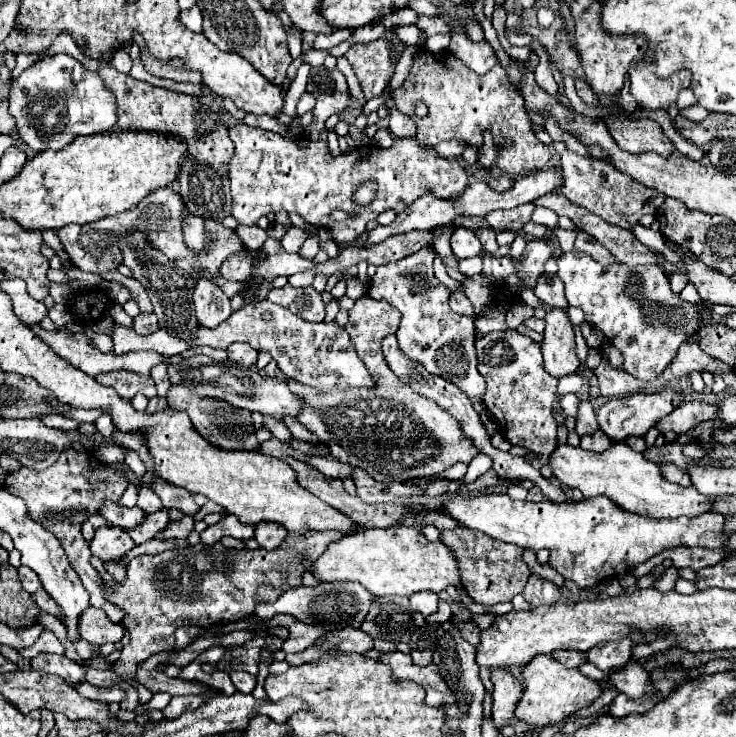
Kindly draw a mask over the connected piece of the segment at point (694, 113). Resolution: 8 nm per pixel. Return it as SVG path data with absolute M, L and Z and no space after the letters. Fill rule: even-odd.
M694 104L694 106L690 106L690 108L680 110L680 114L682 114L684 118L688 118L688 120L696 120L696 122L698 122L698 120L704 120L704 118L708 116L708 110L698 104Z

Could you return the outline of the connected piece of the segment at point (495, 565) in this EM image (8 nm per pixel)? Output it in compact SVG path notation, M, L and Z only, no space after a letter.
M458 526L454 530L442 532L442 542L454 550L454 556L458 558L458 568L462 574L462 586L468 592L468 596L478 604L498 604L498 602L510 602L516 594L524 592L526 580L530 576L530 570L526 562L522 560L522 548L506 542L498 542L478 530L470 530L466 526Z

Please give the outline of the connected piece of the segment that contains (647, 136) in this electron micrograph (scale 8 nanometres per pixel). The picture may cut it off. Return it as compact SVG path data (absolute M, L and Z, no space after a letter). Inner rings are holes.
M610 116L604 118L604 124L610 136L616 140L616 144L626 152L632 154L656 152L668 158L674 150L672 142L664 136L662 128L654 120L646 120L646 118L628 120L624 116Z

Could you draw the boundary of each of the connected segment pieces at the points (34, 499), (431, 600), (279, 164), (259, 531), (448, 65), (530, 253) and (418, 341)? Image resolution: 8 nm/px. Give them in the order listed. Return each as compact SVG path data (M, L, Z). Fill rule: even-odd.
M66 448L60 454L60 458L46 470L36 472L36 470L22 466L20 470L12 472L14 478L4 480L4 490L22 498L26 502L26 506L30 506L30 514L34 514L34 518L38 518L38 522L60 540L70 566L76 570L84 588L90 594L90 604L102 608L108 614L108 618L114 622L122 620L122 610L114 608L114 604L104 600L104 584L102 584L98 572L90 564L90 548L80 534L80 526L86 518L90 518L92 514L96 514L102 508L104 500L118 502L130 482L136 486L140 486L142 482L152 486L152 474L144 474L144 478L138 480L130 468L124 468L126 470L124 476L116 474L118 468L124 468L122 460L114 462L114 464L102 464L92 456L92 452L78 452L74 448Z
M418 592L418 594L412 594L410 596L410 602L412 602L412 608L424 616L430 616L436 612L438 608L438 596L434 592Z
M236 124L230 126L230 138L236 146L234 158L230 162L230 186L232 186L232 216L240 222L240 224L256 224L256 220L264 214L270 212L298 212L308 224L312 226L326 226L332 236L334 242L350 242L356 240L366 224L370 220L374 220L380 212L384 210L394 210L394 212L402 212L406 206L410 206L416 198L420 198L422 194L434 194L438 198L456 198L458 194L462 194L462 190L468 184L468 176L466 172L460 168L458 160L448 160L438 156L434 150L420 146L416 140L410 138L398 138L394 140L392 148L382 150L376 146L368 146L368 148L356 148L350 154L342 154L336 160L332 156L328 156L328 146L326 142L314 142L306 136L298 138L298 140L286 140L280 134L274 132L266 132L262 128L250 128L246 124ZM342 178L374 178L380 186L376 190L376 196L370 204L360 206L352 200L352 188L344 188ZM342 208L346 212L356 212L358 216L352 220L342 220L342 222L334 222L330 220L330 212Z
M260 522L260 524L256 524L254 540L258 540L258 544L266 550L276 550L284 542L286 534L288 532L284 526L278 526L274 522Z
M420 50L414 58L414 64L410 66L410 72L408 72L408 78L404 80L402 86L398 86L392 96L394 96L394 102L396 102L396 108L410 116L414 122L416 122L416 138L420 144L428 144L428 146L436 146L438 142L442 140L462 140L464 144L468 146L478 146L482 148L484 146L484 132L490 132L492 138L494 138L494 148L496 148L496 166L512 176L526 176L530 172L536 172L540 168L544 168L550 160L550 148L546 144L542 144L534 132L530 130L530 116L524 112L524 98L516 92L516 88L508 82L508 76L506 72L502 70L500 64L496 64L488 74L484 76L478 76L474 74L468 66L464 66L464 62L460 62L460 70L458 70L458 58L450 52L450 50L444 50L444 52L428 52L428 50ZM418 100L424 100L428 104L428 116L426 118L416 118L414 116L414 108L412 104L418 102ZM510 140L512 144L504 148L504 142Z
M542 238L528 240L528 246L522 252L522 256L520 258L512 258L514 272L516 272L516 276L520 278L520 282L526 288L534 290L538 276L544 274L546 260L560 258L560 256L562 256L562 250L556 248L554 244L550 244L548 240L542 240Z
M422 248L402 262L378 266L376 274L370 280L368 296L374 300L386 300L402 312L402 322L396 332L398 348L410 358L422 364L430 374L442 376L444 380L458 386L470 402L484 398L486 386L482 374L476 370L476 334L474 320L460 316L448 306L448 288L442 286L432 272L432 248ZM402 272L412 272L410 278L404 278Z

